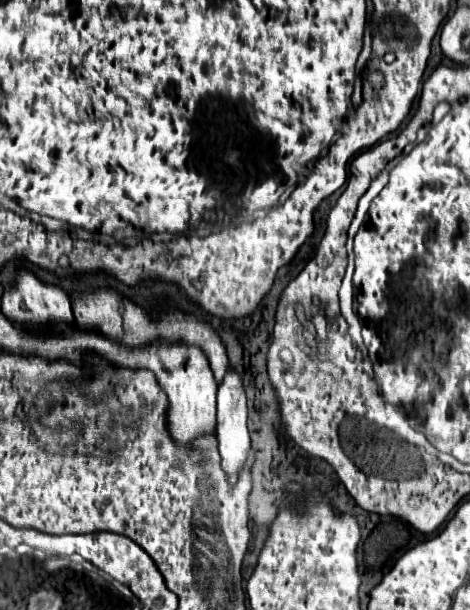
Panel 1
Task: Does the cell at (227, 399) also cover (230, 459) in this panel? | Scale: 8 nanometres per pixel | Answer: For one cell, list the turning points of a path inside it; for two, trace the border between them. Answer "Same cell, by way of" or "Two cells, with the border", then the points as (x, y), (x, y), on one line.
Same cell, by way of (231, 429)

